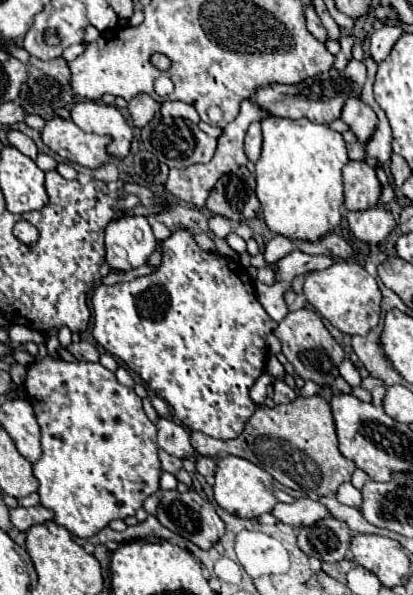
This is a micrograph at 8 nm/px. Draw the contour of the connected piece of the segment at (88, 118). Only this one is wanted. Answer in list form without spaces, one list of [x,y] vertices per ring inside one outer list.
[[[91,100],[77,102],[71,110],[71,118],[85,132],[111,136],[111,142],[107,144],[107,152],[115,160],[123,160],[129,154],[133,132],[127,120],[123,118],[123,114],[115,106],[107,106]]]

